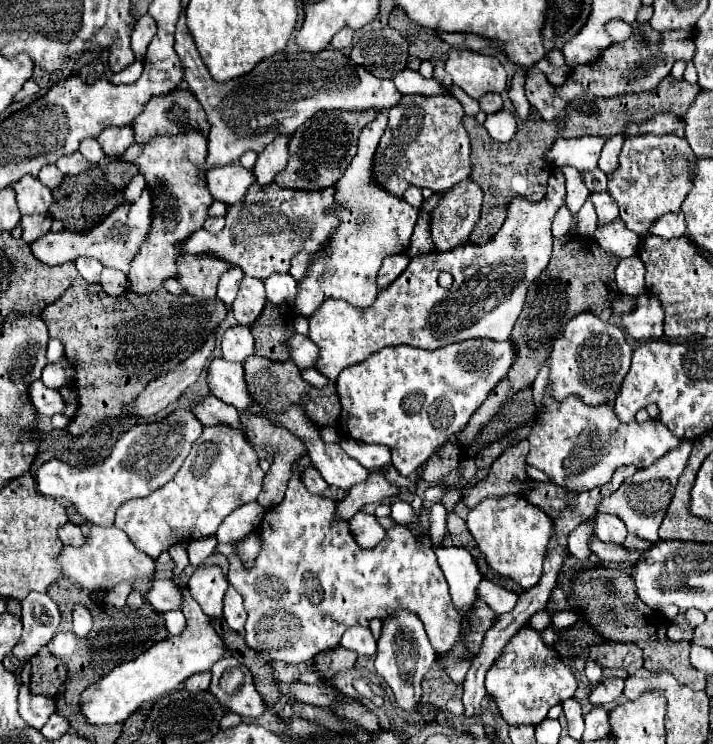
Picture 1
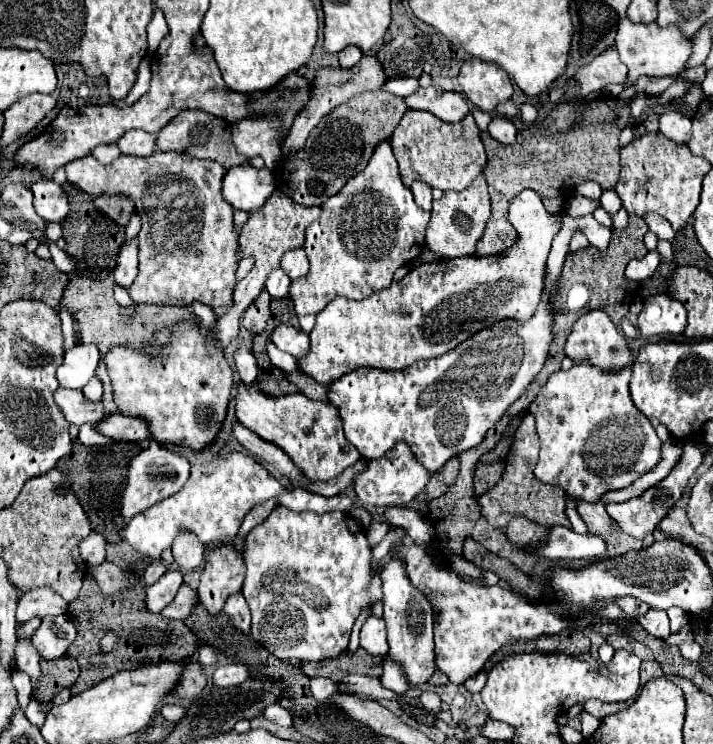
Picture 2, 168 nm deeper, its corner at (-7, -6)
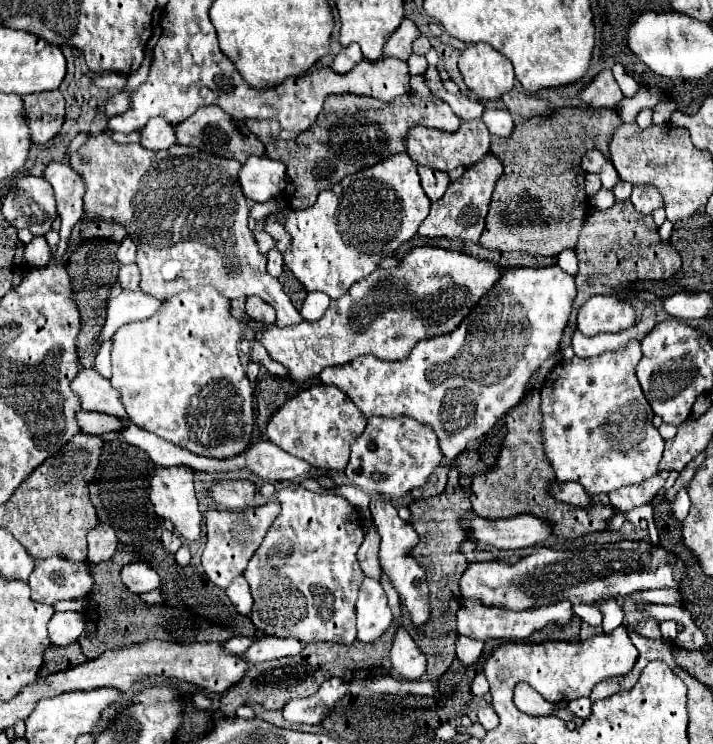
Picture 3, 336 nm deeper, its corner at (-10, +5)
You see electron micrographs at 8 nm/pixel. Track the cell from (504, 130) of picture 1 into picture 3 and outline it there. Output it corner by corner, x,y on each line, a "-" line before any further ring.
486,108
482,120
488,126
490,134
496,136
510,136
514,130
514,120
506,108

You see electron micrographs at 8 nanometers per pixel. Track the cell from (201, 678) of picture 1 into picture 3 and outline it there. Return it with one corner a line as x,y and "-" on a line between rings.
262,638
256,640
244,654
242,658
248,662
248,666
252,664
262,664
266,660
276,660
276,658
284,658
284,656
296,656
302,650
302,644
296,638

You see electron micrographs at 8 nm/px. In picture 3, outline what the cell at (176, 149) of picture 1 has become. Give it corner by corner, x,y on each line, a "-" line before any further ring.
110,134
90,136
78,152
70,156
70,166
84,182
84,216
104,218
122,224
128,236
136,242
136,264
142,272
142,292
160,302
178,292
212,286
226,298
260,296
276,310
276,326
286,328
300,324
304,318
284,294
280,282
266,272
266,258
258,252
256,240
248,228
248,202
238,184
240,162
230,158
216,158
198,148
174,144
168,150
146,150
140,144
116,144

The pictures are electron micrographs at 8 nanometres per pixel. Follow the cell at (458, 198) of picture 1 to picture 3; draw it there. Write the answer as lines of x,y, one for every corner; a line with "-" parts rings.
486,154
482,162
468,168
458,180
450,182
444,196
436,202
432,202
428,218
420,224
418,234
420,236
446,236
446,238
460,238
460,240
472,240
478,242
480,234
484,230
484,218
488,214
490,196
494,190
496,180
502,176
502,164
494,154

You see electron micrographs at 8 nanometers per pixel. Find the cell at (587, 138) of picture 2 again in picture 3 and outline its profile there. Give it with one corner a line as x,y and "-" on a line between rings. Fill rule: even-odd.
558,108
554,116
548,118
530,118
520,120
514,132
508,138
492,136
492,154
502,160
504,174
498,178
490,202
490,212
486,216
486,228
480,236
480,244
488,250
520,250
534,256
556,256
566,248
574,248
580,228
584,224
584,214
588,198
584,192
584,176
582,158
590,150
600,150
606,160
610,160
610,140
614,130
622,124
618,112
614,108
-
520,192
534,192
540,196
540,204
524,204
518,202

